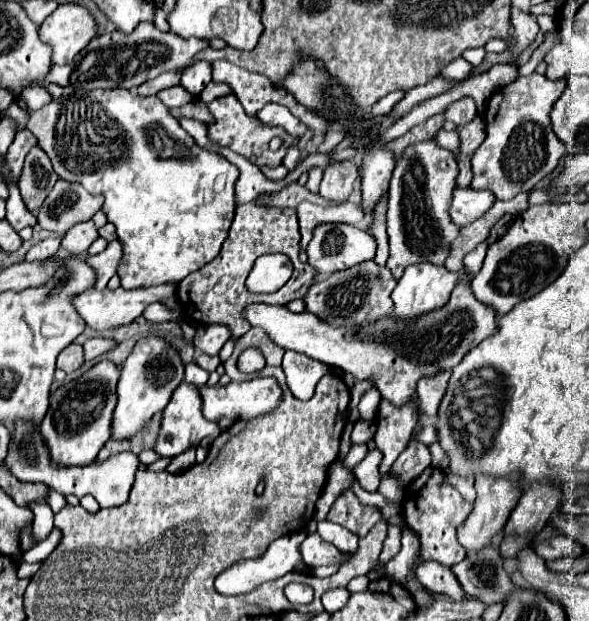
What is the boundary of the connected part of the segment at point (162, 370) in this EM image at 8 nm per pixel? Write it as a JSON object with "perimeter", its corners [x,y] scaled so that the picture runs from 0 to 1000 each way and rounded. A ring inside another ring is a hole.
{"perimeter":[[[270,543],[236,546],[222,572],[205,588],[205,607],[199,617],[199,652],[188,678],[188,707],[222,707],[233,697],[246,694],[260,668],[280,659],[294,636],[294,626],[301,626],[307,614],[311,614],[311,585],[301,565]]]}

